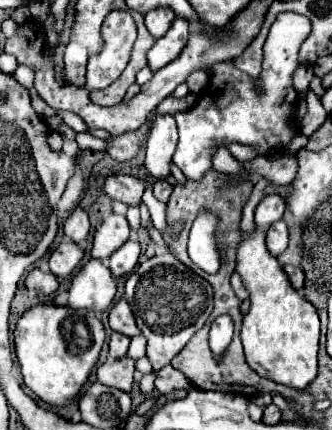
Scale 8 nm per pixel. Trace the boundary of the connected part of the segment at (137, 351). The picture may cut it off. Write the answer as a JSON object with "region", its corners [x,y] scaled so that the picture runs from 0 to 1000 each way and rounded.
{"region":[[[407,779],[395,784],[395,807],[389,807],[389,821],[383,821],[395,835],[419,835],[437,826],[437,788],[431,779]]]}

